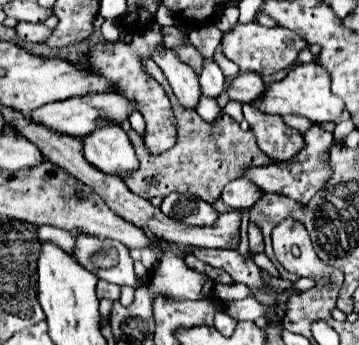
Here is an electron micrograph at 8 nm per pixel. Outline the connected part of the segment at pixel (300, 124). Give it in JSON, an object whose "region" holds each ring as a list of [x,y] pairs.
{"region":[[[288,115],[288,117],[282,117],[282,119],[284,119],[292,129],[298,129],[298,131],[306,131],[306,129],[310,129],[310,125],[312,125],[312,123],[306,121],[302,115],[298,115],[298,117],[296,117],[296,115]]]}

